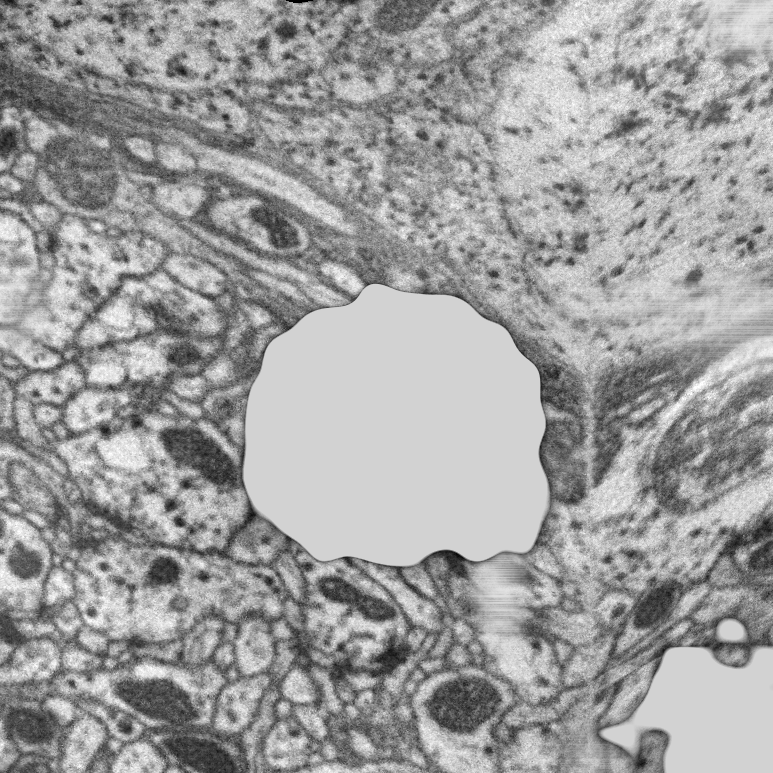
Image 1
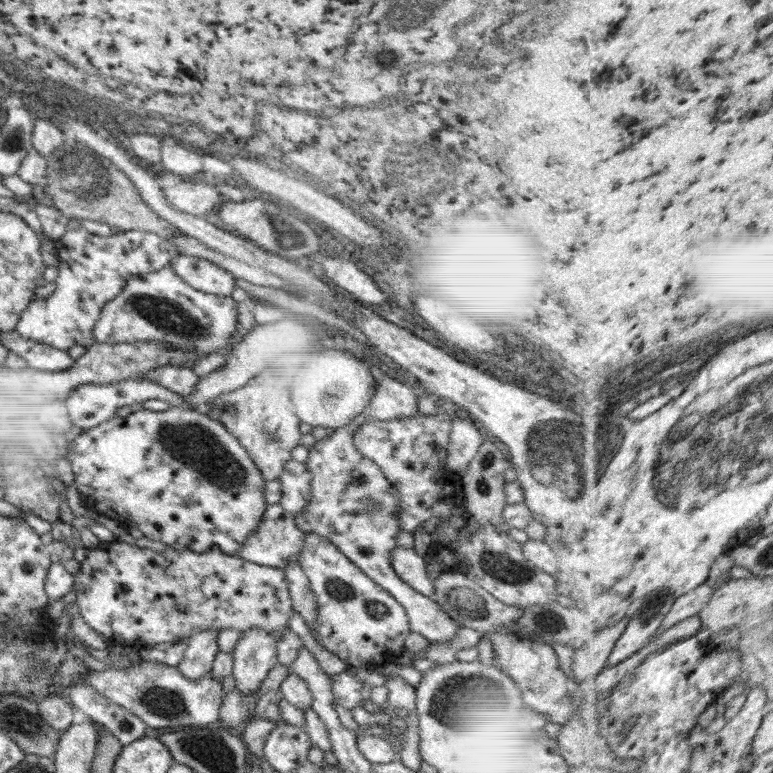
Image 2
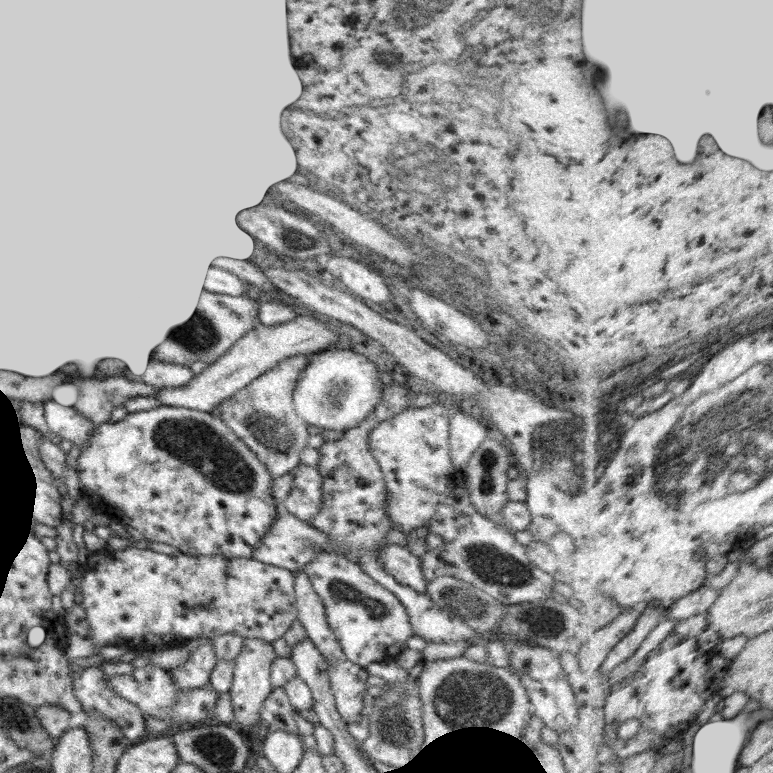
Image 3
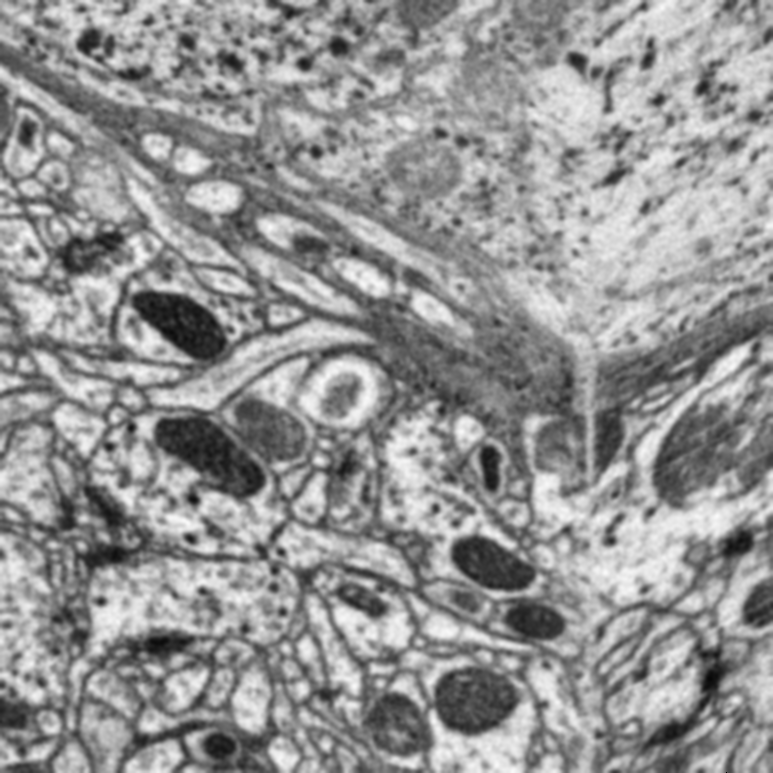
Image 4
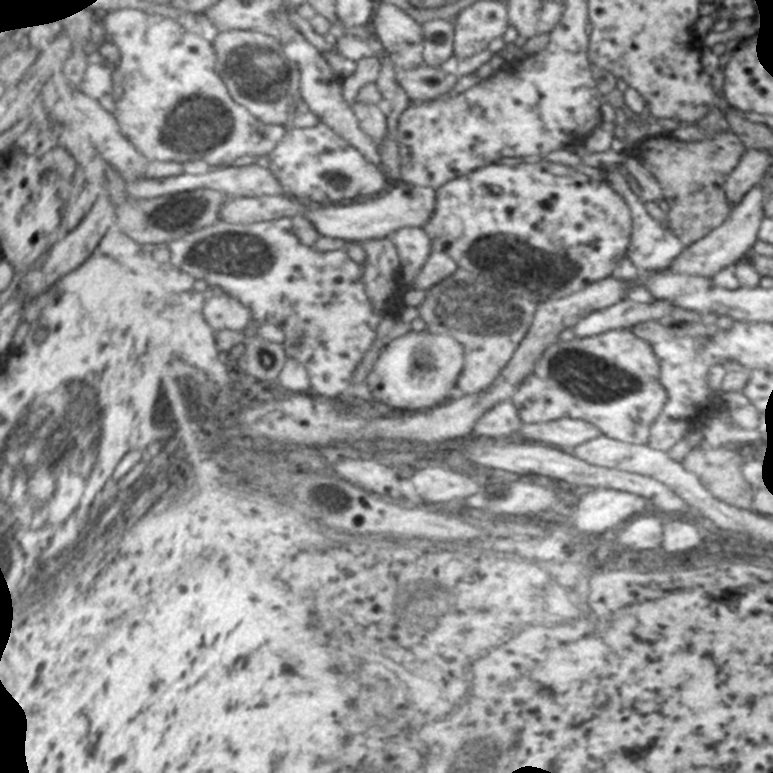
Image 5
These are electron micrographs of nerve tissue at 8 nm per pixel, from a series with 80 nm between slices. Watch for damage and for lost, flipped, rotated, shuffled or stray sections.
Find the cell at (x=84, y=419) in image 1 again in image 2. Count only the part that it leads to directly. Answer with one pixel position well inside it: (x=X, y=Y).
(x=90, y=405)

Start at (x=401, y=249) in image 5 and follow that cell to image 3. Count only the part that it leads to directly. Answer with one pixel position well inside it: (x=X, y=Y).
(x=305, y=501)

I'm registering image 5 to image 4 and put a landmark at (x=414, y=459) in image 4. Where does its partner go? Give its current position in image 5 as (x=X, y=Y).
(x=336, y=328)

